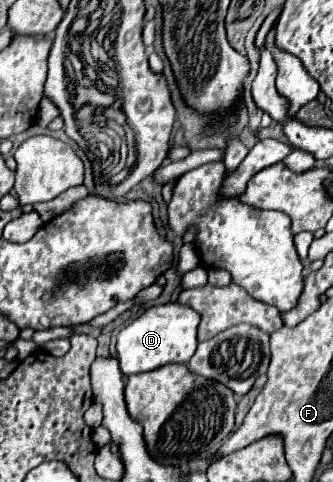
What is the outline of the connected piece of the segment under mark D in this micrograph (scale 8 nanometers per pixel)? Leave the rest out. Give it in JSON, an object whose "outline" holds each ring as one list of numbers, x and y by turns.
{"outline":[[168,302,162,306,152,306,144,310,136,320,132,320,118,334,118,362,124,376,156,370,164,364,186,364,196,350,196,328,200,322,200,314,192,312,192,308,182,306,178,302]]}

